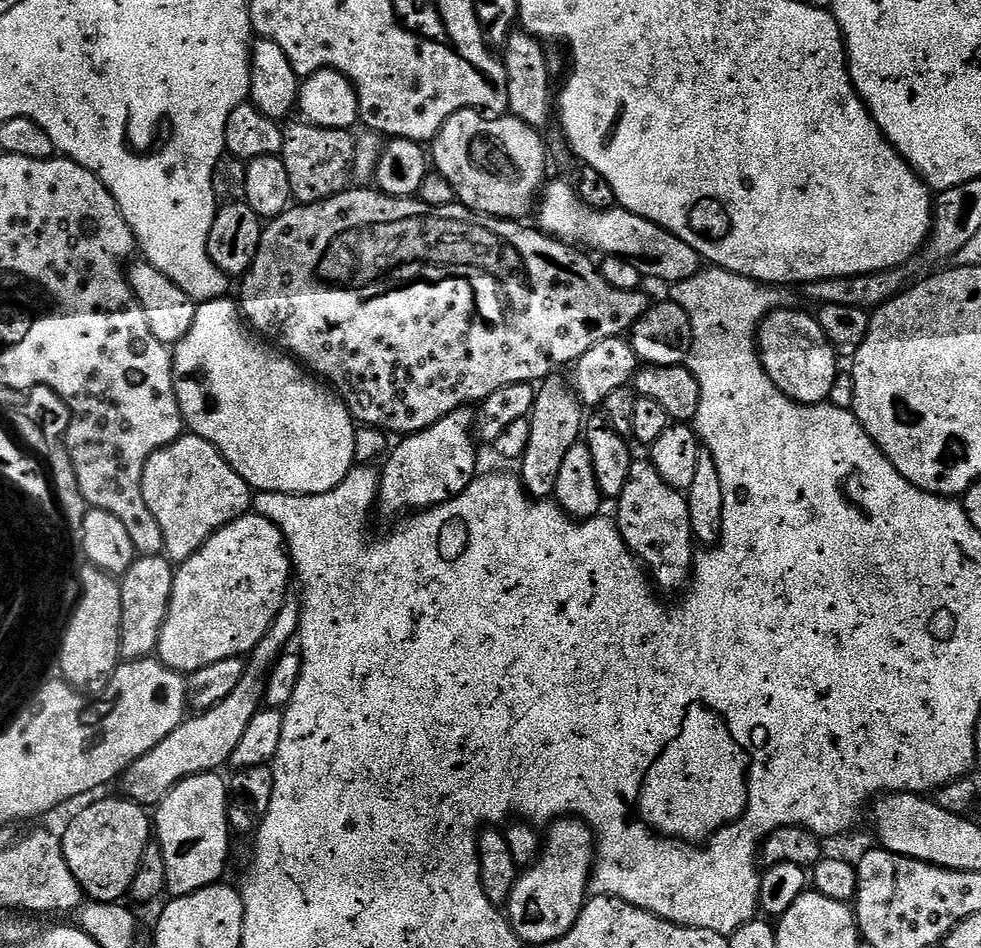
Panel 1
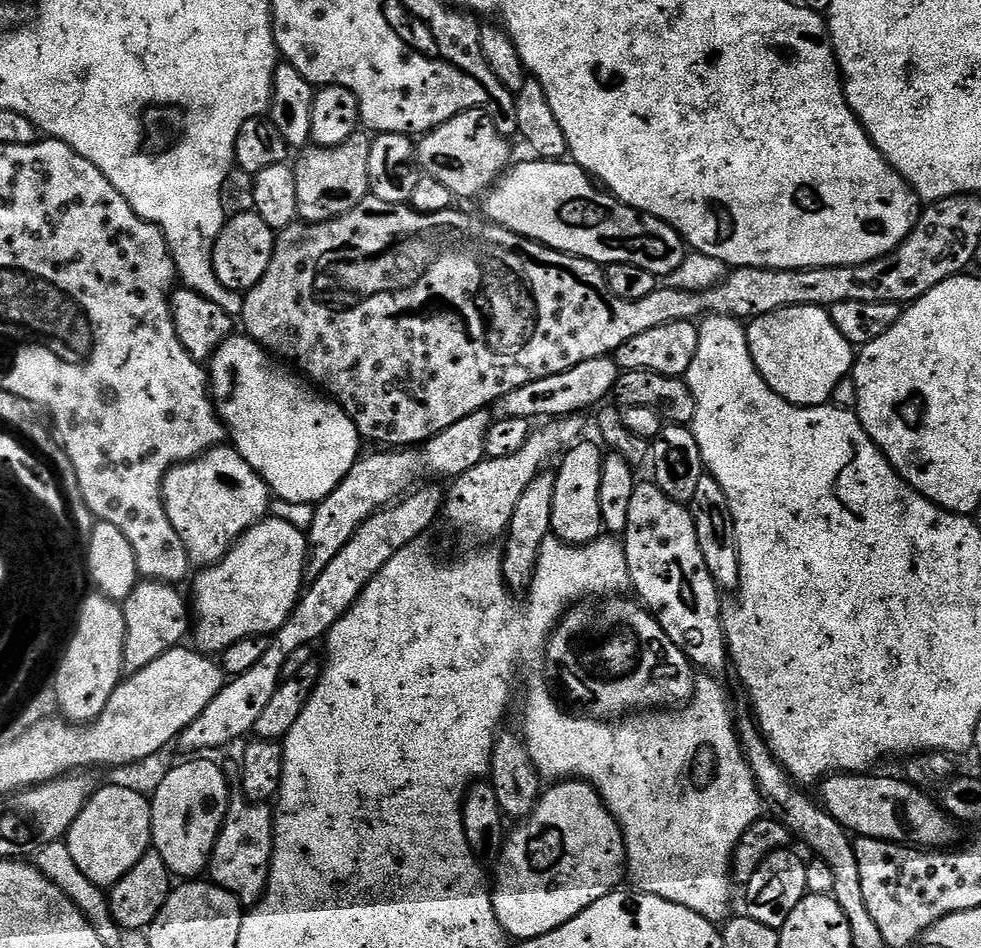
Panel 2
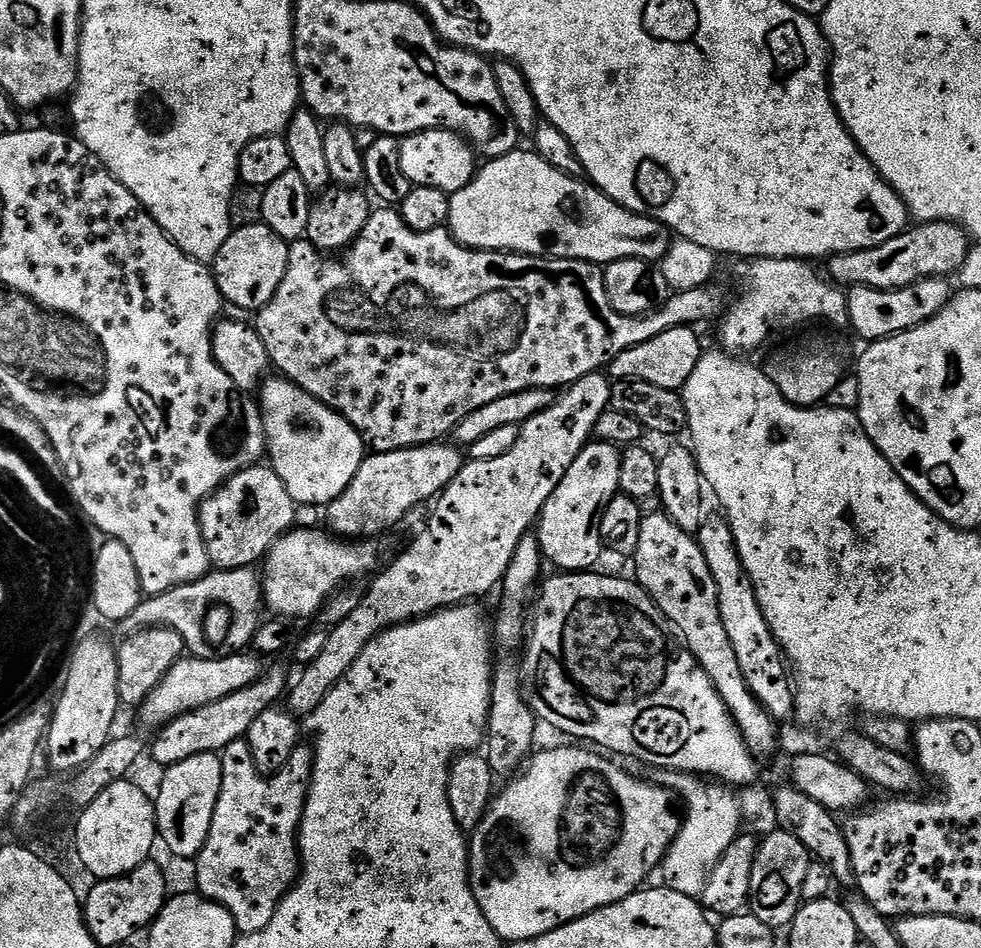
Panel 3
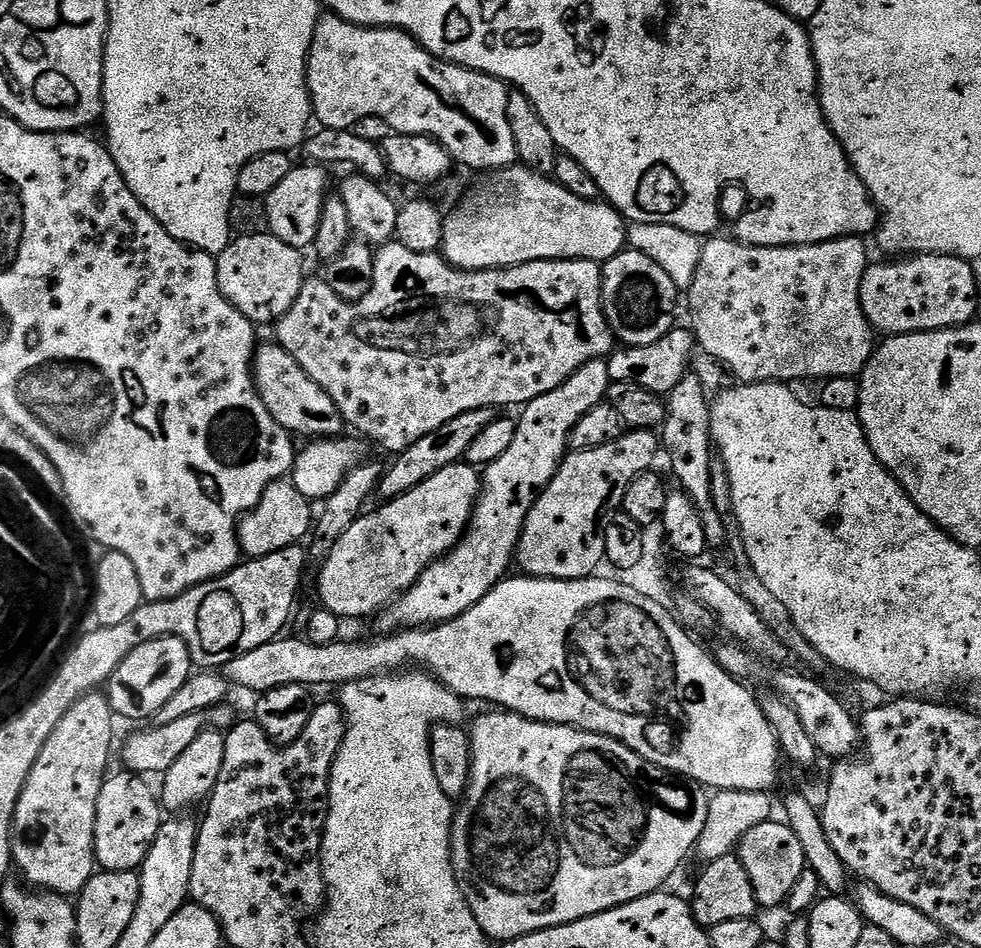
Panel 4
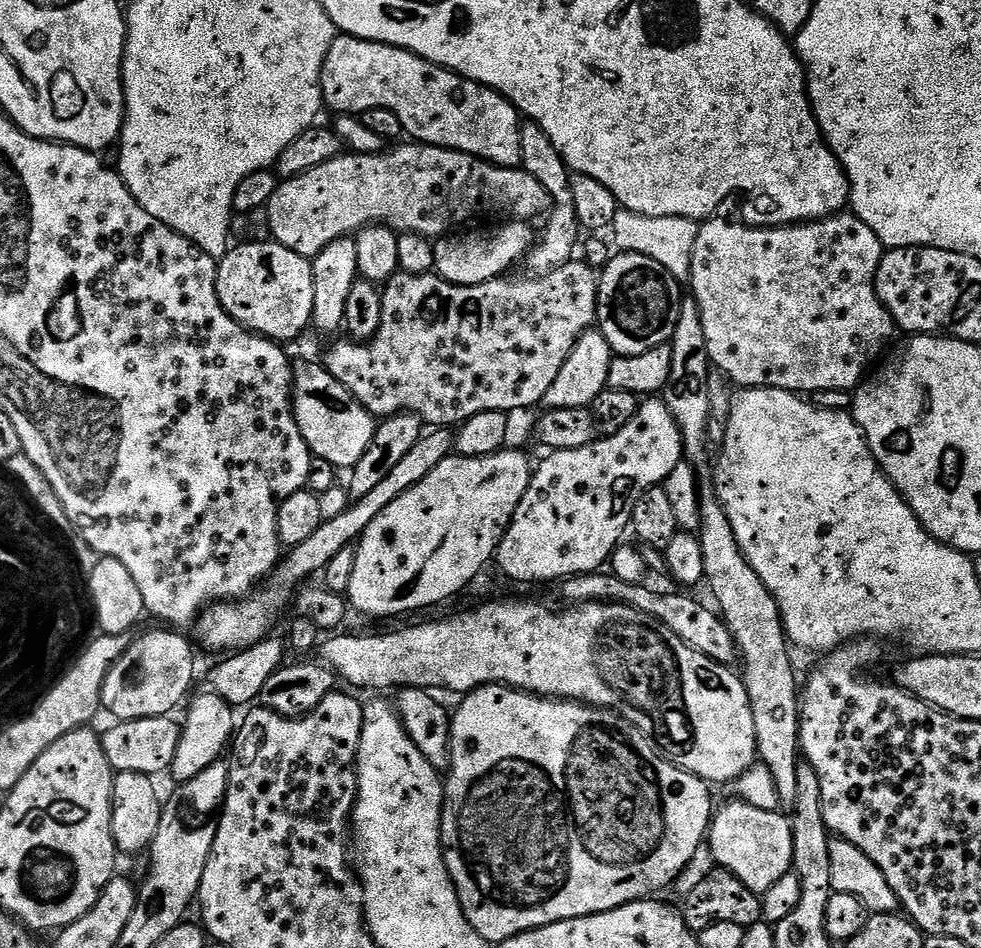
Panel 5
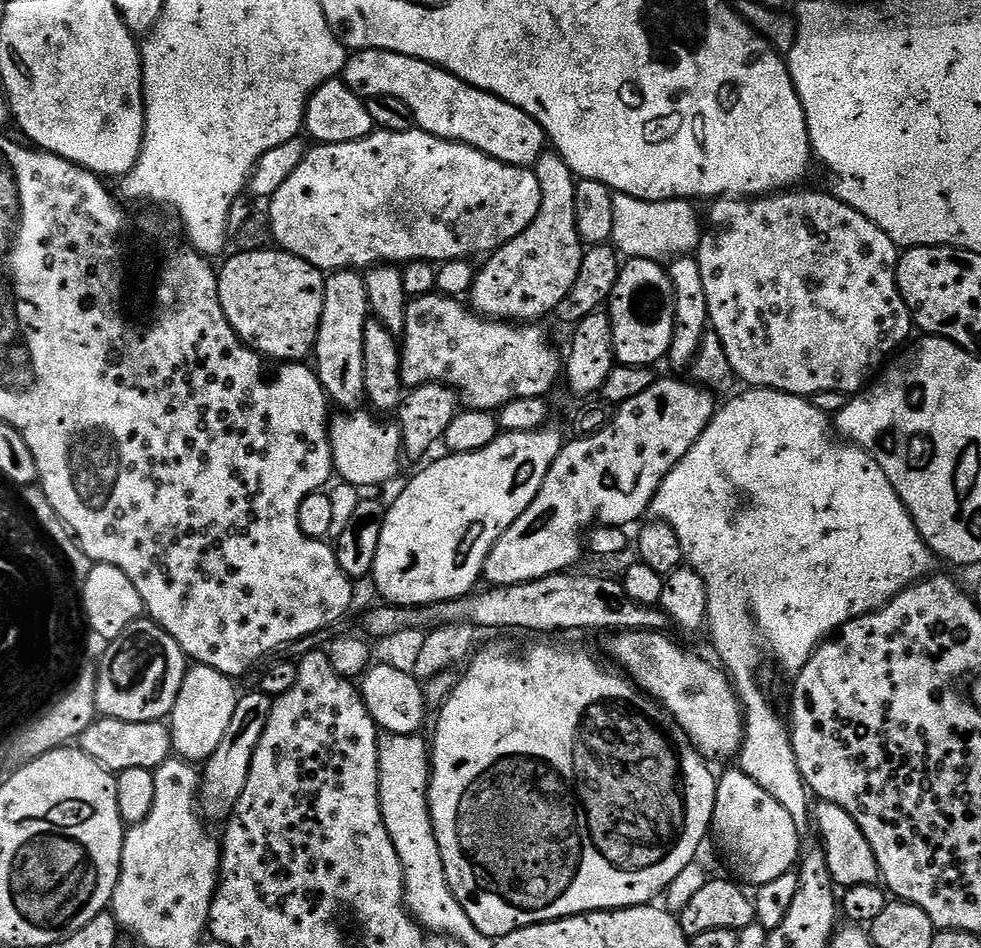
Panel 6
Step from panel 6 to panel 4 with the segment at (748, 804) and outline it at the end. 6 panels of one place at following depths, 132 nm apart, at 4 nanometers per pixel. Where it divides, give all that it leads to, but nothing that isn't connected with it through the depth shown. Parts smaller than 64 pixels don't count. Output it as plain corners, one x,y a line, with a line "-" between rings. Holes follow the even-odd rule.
769,820
760,823
750,829
738,845
738,855
746,867
747,874
750,875
757,905
762,908
783,905
807,865
802,844
794,832
788,828
787,823
778,822

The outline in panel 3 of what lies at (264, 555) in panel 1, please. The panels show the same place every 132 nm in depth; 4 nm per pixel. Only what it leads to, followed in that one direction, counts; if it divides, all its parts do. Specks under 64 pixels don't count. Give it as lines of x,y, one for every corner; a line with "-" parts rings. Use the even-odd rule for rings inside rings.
293,527
274,542
262,561
263,607
280,618
312,616
315,612
317,615
342,586
356,582
359,576
371,577
377,571
380,552
372,544
375,543
368,538
345,542
324,530

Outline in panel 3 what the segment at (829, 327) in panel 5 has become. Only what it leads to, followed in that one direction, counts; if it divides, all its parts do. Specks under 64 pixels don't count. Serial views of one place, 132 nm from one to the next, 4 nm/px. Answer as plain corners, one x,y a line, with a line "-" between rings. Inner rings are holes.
748,258
736,268
736,301
727,305
719,321
720,340
723,351
729,354
748,354
760,348
768,340
771,332
784,332
787,328
796,328
799,324
808,324
811,320
825,320
828,324
848,324
848,297
845,289
831,279
819,276
806,260
762,260

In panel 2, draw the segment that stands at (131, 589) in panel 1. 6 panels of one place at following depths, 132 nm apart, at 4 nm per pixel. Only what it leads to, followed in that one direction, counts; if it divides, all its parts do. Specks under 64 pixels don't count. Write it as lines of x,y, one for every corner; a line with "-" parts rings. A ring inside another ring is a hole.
141,579
124,601
126,642
124,643
124,671
131,674
150,666
154,658
162,658
172,648
185,643
184,635
190,632
190,608
180,597
179,587
168,582

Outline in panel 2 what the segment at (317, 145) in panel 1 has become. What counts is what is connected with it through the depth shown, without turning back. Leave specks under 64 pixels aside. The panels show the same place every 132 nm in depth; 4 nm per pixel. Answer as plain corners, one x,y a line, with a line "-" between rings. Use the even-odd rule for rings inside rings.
363,134
350,137
342,146
308,146
294,163
294,186
298,186
298,217
305,224
322,224
350,214
358,202
370,195
370,140

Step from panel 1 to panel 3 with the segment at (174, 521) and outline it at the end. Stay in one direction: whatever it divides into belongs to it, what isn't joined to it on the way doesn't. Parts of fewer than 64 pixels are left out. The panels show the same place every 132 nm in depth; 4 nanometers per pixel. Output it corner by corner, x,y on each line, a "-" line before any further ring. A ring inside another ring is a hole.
271,466
247,468
231,476
213,496
207,496
200,506
200,529
209,565
221,572
233,572
236,568
250,568
263,561
274,542
292,531
296,506
296,501
290,498
290,490
286,490
282,478
278,478

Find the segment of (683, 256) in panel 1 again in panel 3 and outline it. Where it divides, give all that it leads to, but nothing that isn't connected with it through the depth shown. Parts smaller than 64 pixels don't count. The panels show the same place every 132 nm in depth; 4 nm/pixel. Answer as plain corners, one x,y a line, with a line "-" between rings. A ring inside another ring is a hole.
517,150
505,156
493,156
487,162
481,163
476,169
476,175
472,177
470,183
462,186
462,190
451,193
448,197
450,202
450,214
446,225
454,239
465,248
476,248
480,252
518,252
521,256
543,256
554,260
587,260
588,263
597,266
607,266
616,260
646,260
649,262
659,262
664,259
668,248
672,244
673,237
667,228
659,220
651,220
649,216
640,216
628,208
623,208
618,202
614,202
607,194
600,191
595,184
584,178
567,176
562,174
562,170
554,170
550,162
542,159
535,150

